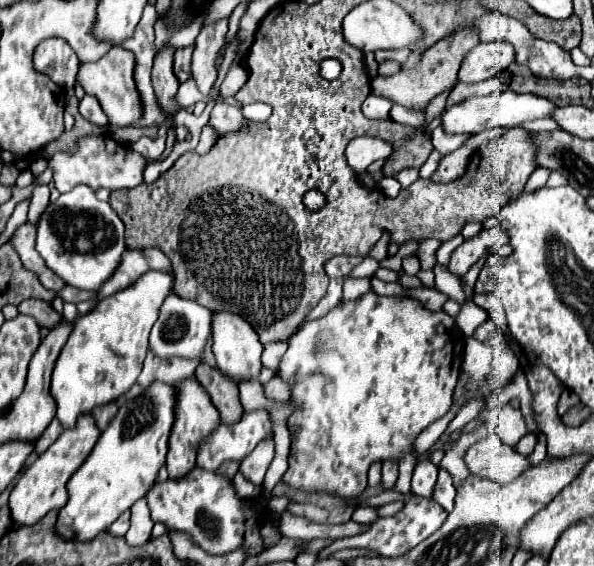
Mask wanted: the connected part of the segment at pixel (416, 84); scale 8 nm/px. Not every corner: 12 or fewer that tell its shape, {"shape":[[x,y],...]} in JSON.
{"shape":[[473,23],[455,27],[423,53],[413,71],[371,81],[375,95],[427,107],[455,85],[479,39]]}

